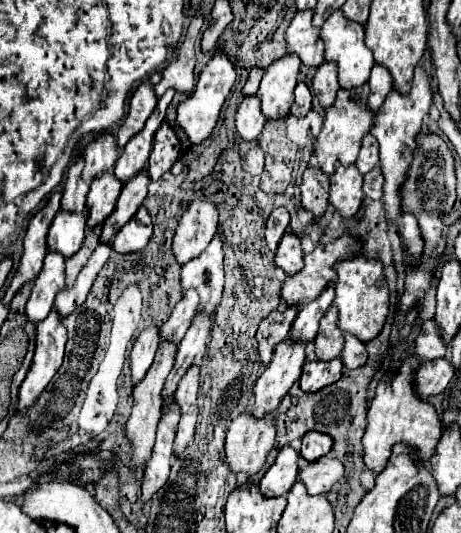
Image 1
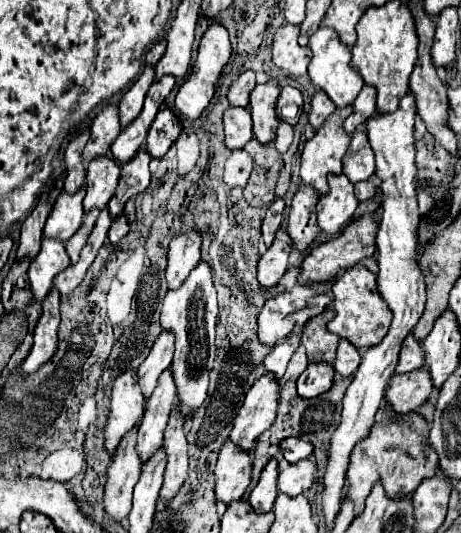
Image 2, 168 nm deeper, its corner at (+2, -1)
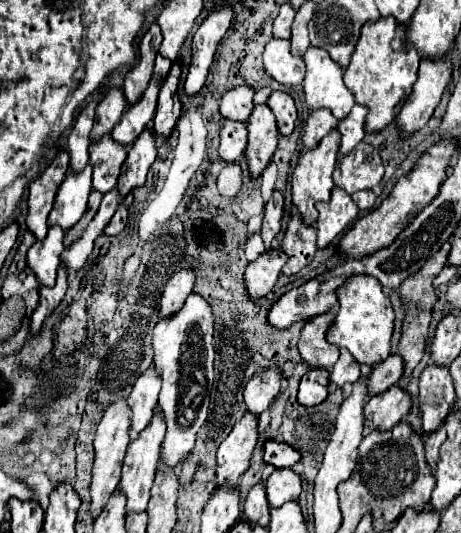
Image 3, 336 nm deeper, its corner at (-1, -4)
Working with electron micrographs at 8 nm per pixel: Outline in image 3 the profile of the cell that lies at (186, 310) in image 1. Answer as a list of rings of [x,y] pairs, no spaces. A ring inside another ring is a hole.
[[[155,366],[145,370],[137,378],[137,382],[127,398],[127,402],[133,410],[133,420],[131,420],[131,430],[129,430],[131,440],[135,440],[135,436],[139,436],[139,432],[149,424],[149,420],[153,416],[153,408],[157,404],[159,388],[161,388],[161,376],[155,370]]]

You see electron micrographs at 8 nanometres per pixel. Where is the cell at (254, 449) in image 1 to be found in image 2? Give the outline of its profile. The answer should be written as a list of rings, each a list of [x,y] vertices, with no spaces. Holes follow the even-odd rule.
[[[228,441],[222,447],[214,469],[216,503],[230,505],[232,501],[240,501],[250,485],[250,473],[252,461],[248,451],[242,451],[232,441]]]

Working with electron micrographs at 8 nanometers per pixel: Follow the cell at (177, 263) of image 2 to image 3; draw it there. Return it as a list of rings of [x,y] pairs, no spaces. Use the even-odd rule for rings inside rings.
[[[185,268],[185,270],[175,272],[169,278],[169,282],[165,284],[165,290],[161,296],[161,316],[171,316],[171,312],[177,312],[185,304],[193,286],[195,286],[193,268]]]

